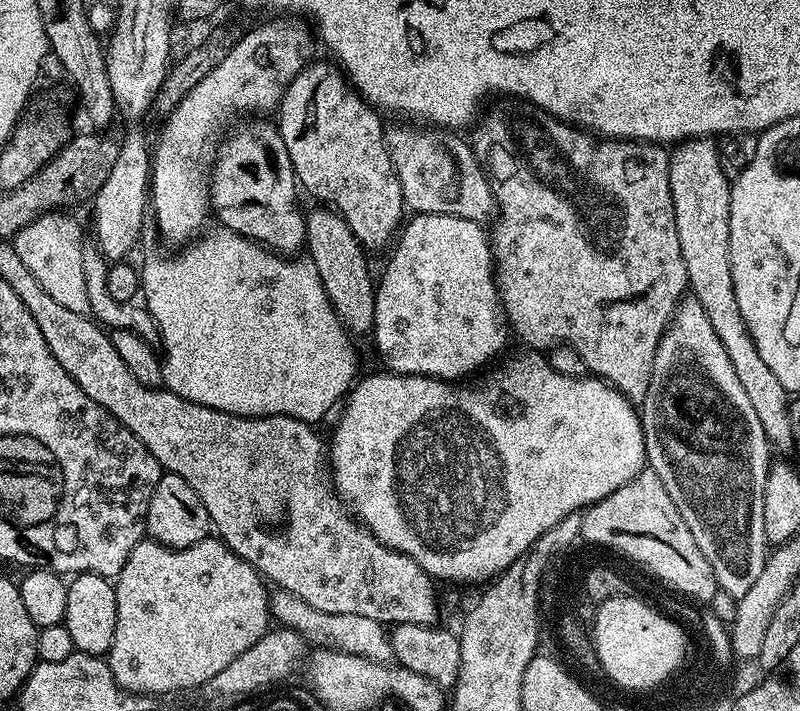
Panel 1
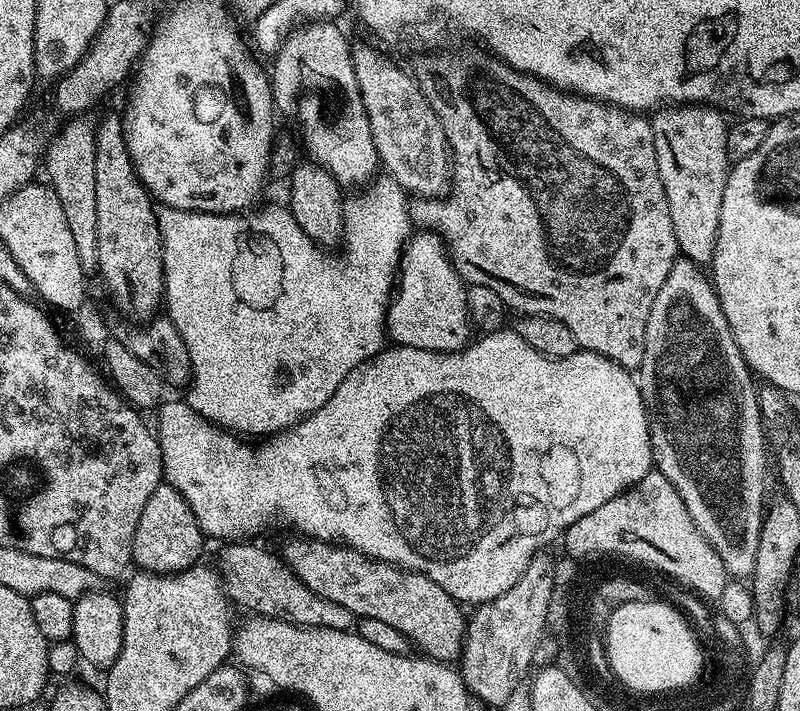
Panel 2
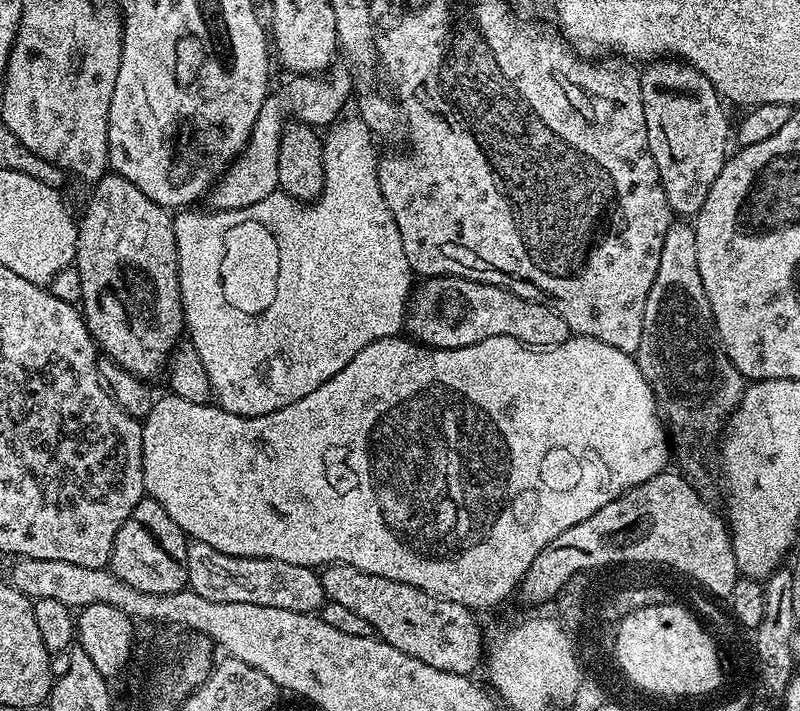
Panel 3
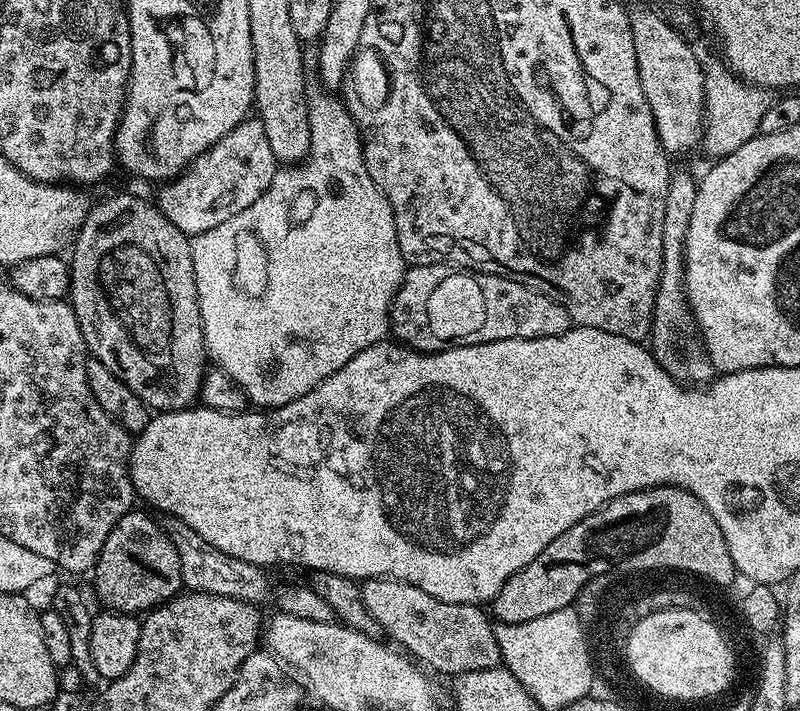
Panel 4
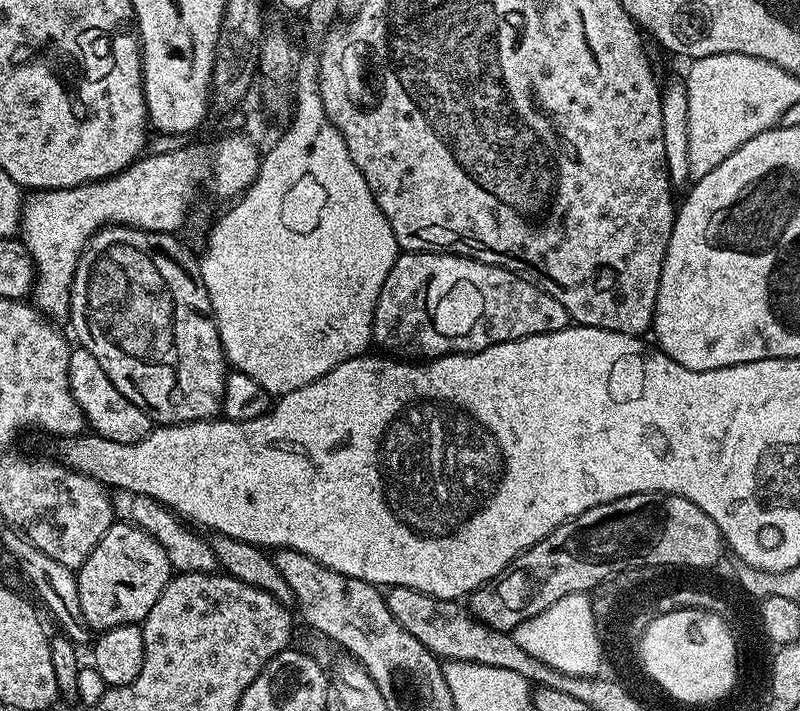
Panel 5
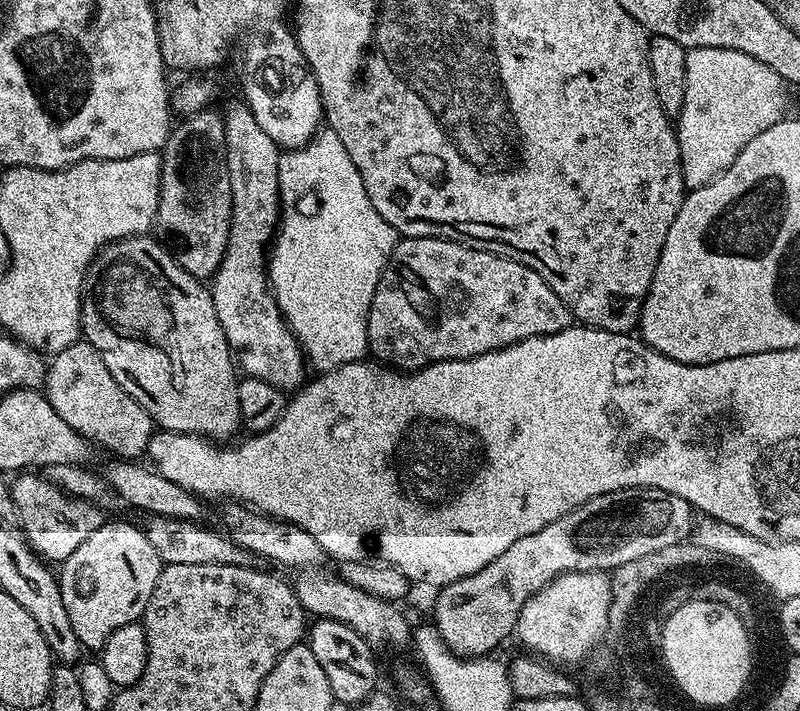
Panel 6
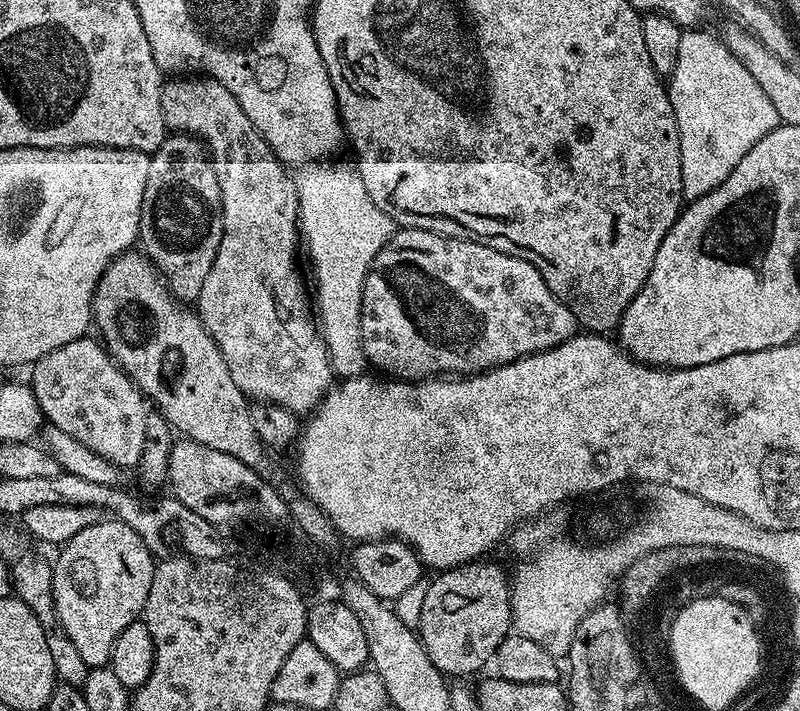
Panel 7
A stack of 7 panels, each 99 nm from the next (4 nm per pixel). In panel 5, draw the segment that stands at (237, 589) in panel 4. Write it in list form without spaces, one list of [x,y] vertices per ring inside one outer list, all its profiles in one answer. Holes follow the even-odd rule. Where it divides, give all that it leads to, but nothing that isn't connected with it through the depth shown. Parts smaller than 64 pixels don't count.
[[[116,490],[111,493],[112,515],[117,521],[133,524],[150,534],[166,550],[173,569],[182,572],[216,572],[218,561],[211,543],[198,536],[181,517],[164,504],[159,504],[146,494],[134,494],[134,490]]]

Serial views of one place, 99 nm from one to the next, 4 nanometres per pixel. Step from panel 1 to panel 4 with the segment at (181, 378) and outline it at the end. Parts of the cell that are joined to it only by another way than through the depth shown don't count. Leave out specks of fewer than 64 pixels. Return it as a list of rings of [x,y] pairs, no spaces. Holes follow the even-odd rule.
[[[312,90],[308,93],[310,150],[307,160],[295,166],[277,167],[266,194],[262,194],[258,202],[246,206],[242,214],[234,214],[234,218],[214,226],[214,230],[206,230],[191,237],[194,282],[198,290],[198,306],[204,327],[204,348],[208,351],[208,360],[226,374],[230,374],[230,378],[234,378],[236,385],[248,395],[249,401],[260,410],[281,408],[292,400],[302,398],[302,394],[317,388],[326,378],[330,378],[330,374],[342,370],[342,366],[346,366],[346,362],[350,362],[354,354],[385,339],[390,332],[392,300],[401,282],[404,281],[406,271],[406,261],[398,246],[392,207],[387,198],[380,193],[374,178],[370,178],[370,170],[366,170],[364,165],[364,141],[360,128],[348,112],[343,99],[336,97],[335,100],[332,97],[335,95],[324,90],[319,91]]]

